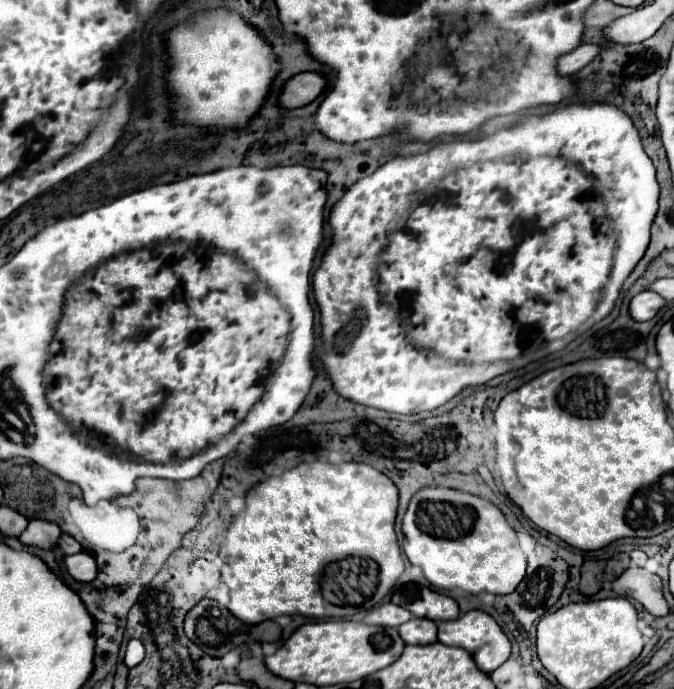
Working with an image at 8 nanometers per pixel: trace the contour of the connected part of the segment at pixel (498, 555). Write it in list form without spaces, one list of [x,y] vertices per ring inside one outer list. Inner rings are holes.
[[[424,487],[410,501],[410,507],[402,521],[402,531],[404,553],[408,561],[420,567],[424,571],[424,577],[438,589],[462,589],[470,595],[478,595],[482,591],[494,595],[508,595],[512,593],[512,589],[516,589],[516,585],[522,581],[526,573],[526,557],[518,545],[516,531],[506,523],[498,507],[476,495],[446,487]]]

